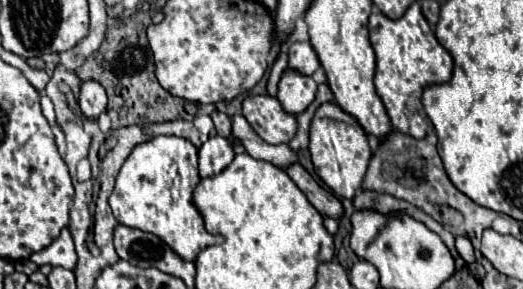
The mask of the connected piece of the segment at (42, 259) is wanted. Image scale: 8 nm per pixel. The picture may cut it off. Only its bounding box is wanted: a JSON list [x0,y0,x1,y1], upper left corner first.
[29,228,77,270]

